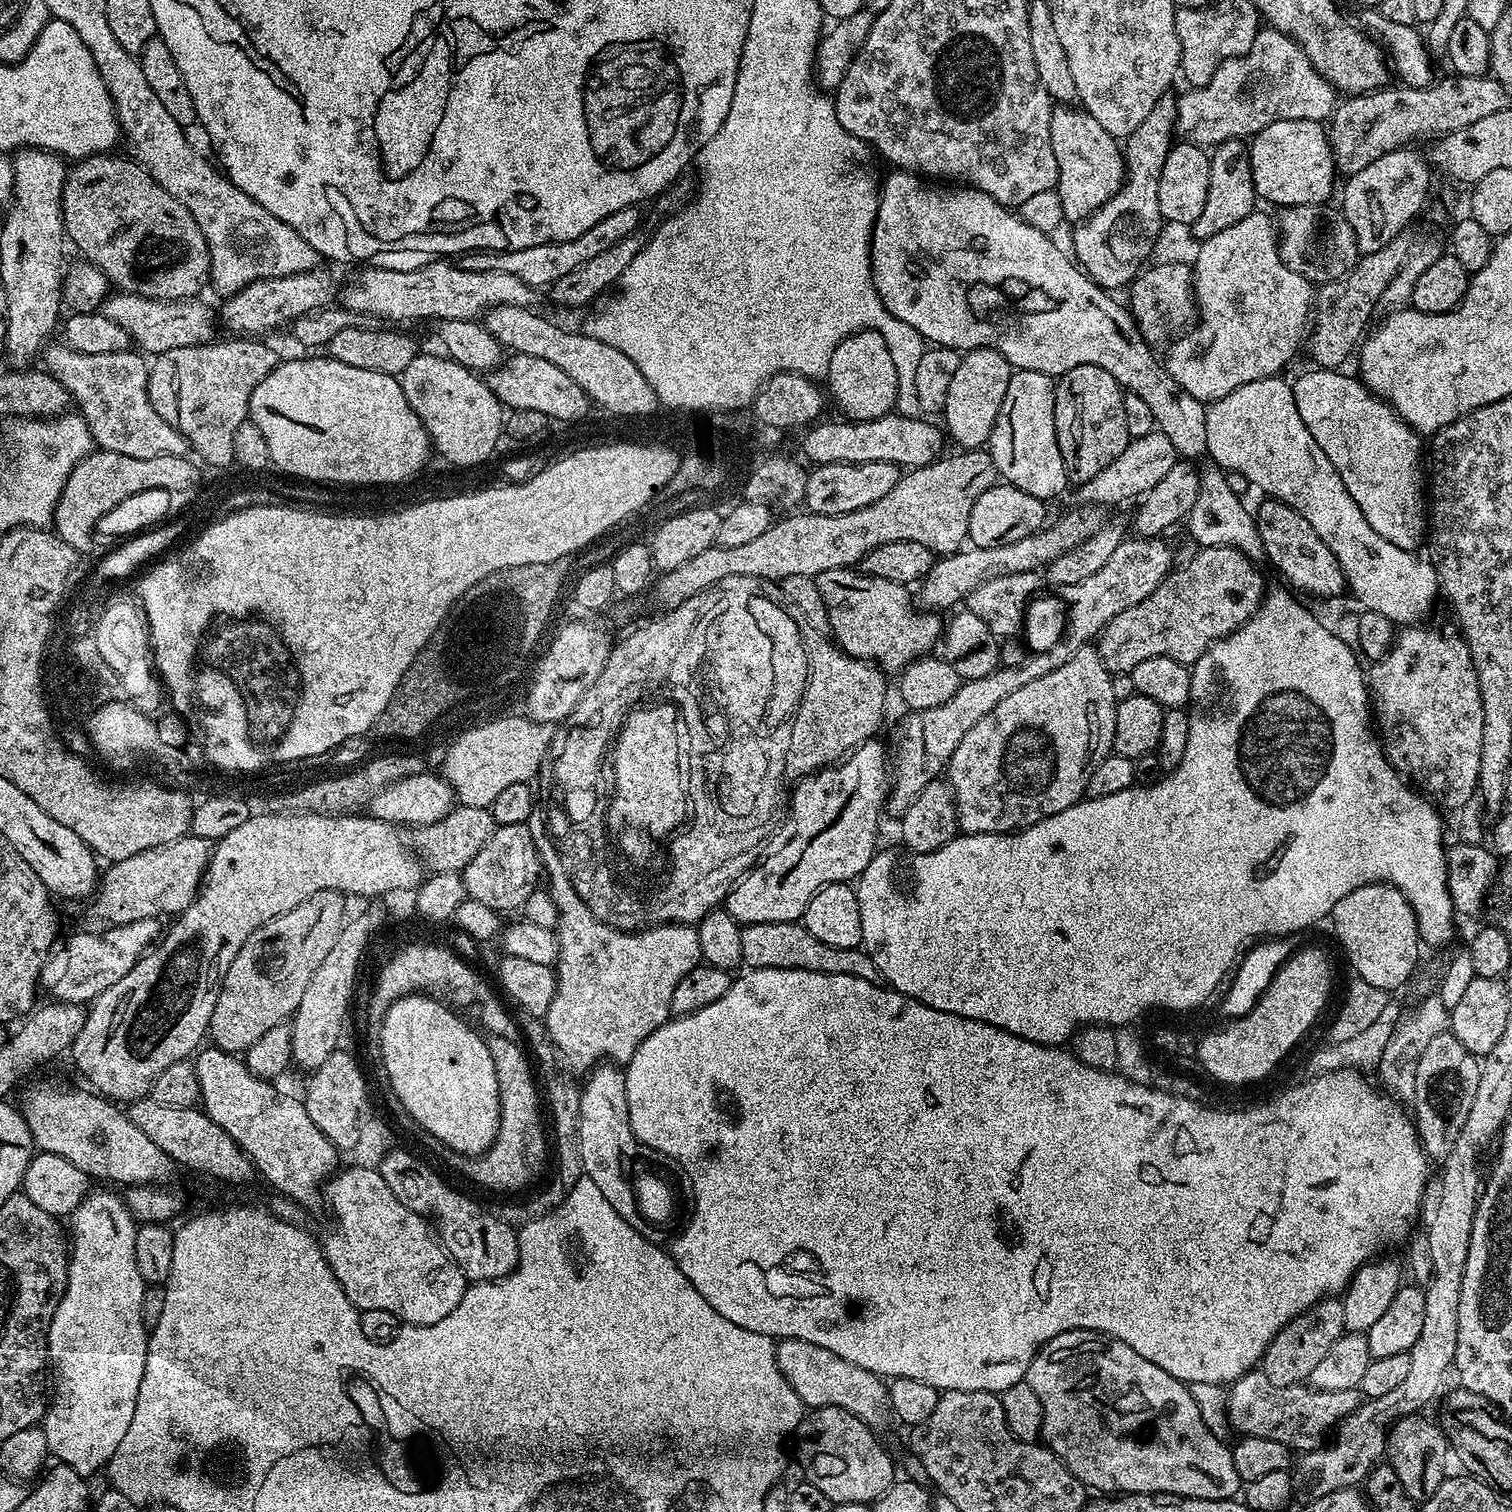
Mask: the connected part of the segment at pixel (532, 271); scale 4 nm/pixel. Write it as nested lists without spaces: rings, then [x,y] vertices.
[[[639,207],[618,210],[610,214],[610,218],[602,218],[598,226],[590,226],[586,234],[578,234],[578,238],[567,240],[566,242],[546,242],[542,246],[526,246],[526,250],[514,250],[513,252],[485,252],[477,250],[465,252],[459,257],[458,263],[462,270],[474,270],[475,272],[501,272],[502,274],[512,274],[514,278],[520,278],[526,282],[533,290],[540,288],[547,289],[558,278],[570,274],[570,270],[582,266],[582,262],[590,262],[590,258],[595,258],[605,250],[610,250],[622,238],[637,235],[640,224]]]

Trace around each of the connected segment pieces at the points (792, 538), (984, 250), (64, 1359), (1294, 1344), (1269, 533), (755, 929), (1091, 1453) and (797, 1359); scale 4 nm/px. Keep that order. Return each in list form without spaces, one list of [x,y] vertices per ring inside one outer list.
[[[960,450],[955,454],[957,456],[945,455],[932,464],[905,471],[894,490],[888,491],[883,498],[878,498],[878,502],[862,506],[862,510],[850,510],[850,514],[818,514],[804,510],[801,511],[801,516],[788,514],[785,515],[788,516],[785,520],[777,519],[767,531],[758,534],[754,542],[746,542],[743,546],[713,546],[702,550],[702,554],[697,554],[695,558],[690,558],[690,562],[678,566],[678,570],[663,573],[655,581],[656,596],[661,609],[682,606],[682,602],[694,598],[694,594],[715,588],[718,582],[722,582],[722,578],[753,576],[779,582],[790,578],[790,574],[816,577],[819,572],[826,570],[850,568],[859,565],[870,550],[886,546],[886,542],[922,542],[922,546],[930,546],[930,550],[937,554],[961,551],[968,540],[970,510],[974,510],[974,502],[978,502],[979,495],[997,484],[998,473],[992,455],[987,450]]]
[[[899,170],[889,171],[889,176],[882,180],[880,190],[880,205],[876,215],[876,225],[872,231],[872,281],[890,314],[894,314],[902,322],[914,326],[918,334],[922,334],[929,345],[939,346],[941,348],[955,348],[957,352],[963,354],[974,350],[975,348],[997,348],[1002,355],[1011,362],[1013,369],[1016,370],[1034,370],[1041,372],[1053,378],[1059,378],[1066,370],[1074,370],[1074,366],[1079,364],[1089,364],[1090,366],[1102,366],[1120,384],[1125,392],[1138,394],[1146,406],[1150,406],[1150,414],[1154,421],[1155,427],[1174,446],[1177,457],[1195,458],[1194,456],[1208,456],[1208,447],[1206,446],[1206,405],[1198,398],[1186,394],[1174,378],[1170,378],[1168,369],[1158,359],[1153,347],[1144,339],[1140,333],[1140,328],[1136,324],[1131,311],[1124,308],[1115,300],[1115,295],[1109,294],[1099,284],[1093,282],[1092,277],[1079,267],[1067,251],[1063,252],[1058,245],[1052,241],[1053,237],[1047,232],[1038,230],[1030,226],[1025,220],[1021,220],[1019,215],[1012,216],[1005,205],[998,203],[990,194],[979,192],[977,188],[967,186],[944,186],[948,188],[939,188],[939,183],[929,182],[910,172]]]
[[[89,1191],[84,1201],[72,1211],[70,1217],[70,1255],[68,1257],[68,1281],[64,1293],[60,1295],[58,1306],[54,1310],[54,1318],[50,1322],[48,1331],[48,1363],[54,1373],[54,1383],[50,1388],[50,1403],[47,1405],[42,1427],[46,1434],[48,1451],[65,1464],[65,1469],[74,1471],[82,1478],[91,1477],[91,1472],[96,1472],[107,1465],[109,1458],[118,1450],[122,1438],[126,1438],[126,1430],[130,1430],[130,1421],[134,1418],[134,1406],[138,1402],[138,1386],[142,1386],[142,1374],[146,1370],[146,1350],[148,1349],[149,1329],[145,1328],[142,1318],[143,1294],[146,1287],[142,1274],[138,1274],[138,1261],[134,1258],[134,1238],[136,1237],[137,1221],[129,1211],[125,1197],[115,1196],[112,1192]]]
[[[1336,1298],[1320,1300],[1290,1322],[1286,1322],[1286,1326],[1282,1326],[1278,1334],[1274,1334],[1274,1338],[1264,1351],[1262,1370],[1274,1386],[1304,1384],[1314,1366],[1318,1366],[1318,1361],[1342,1335],[1345,1335],[1345,1330],[1341,1301]]]
[[[1264,498],[1261,501],[1254,508],[1254,515],[1267,563],[1272,563],[1293,584],[1291,587],[1297,593],[1309,592],[1312,596],[1345,595],[1346,581],[1342,566],[1338,558],[1334,558],[1334,550],[1330,550],[1330,546],[1318,538],[1314,526],[1310,526],[1310,522],[1306,522],[1298,510],[1280,500]]]
[[[758,922],[757,924],[746,924],[741,927],[742,938],[742,961],[748,968],[797,968],[798,970],[810,970],[822,974],[850,974],[854,978],[875,981],[878,973],[874,962],[868,953],[860,948],[839,948],[830,946],[826,942],[818,942],[810,930],[806,930],[803,923],[793,922]]]
[[[1070,1330],[1050,1338],[1036,1352],[1034,1362],[1030,1362],[1026,1382],[1034,1394],[1038,1394],[1038,1402],[1042,1402],[1044,1411],[1043,1443],[1049,1452],[1054,1453],[1067,1468],[1082,1481],[1085,1488],[1095,1490],[1100,1494],[1135,1494],[1146,1492],[1155,1494],[1164,1492],[1167,1496],[1189,1496],[1195,1500],[1231,1500],[1241,1491],[1242,1482],[1238,1478],[1238,1470],[1234,1470],[1234,1460],[1229,1445],[1223,1444],[1221,1437],[1211,1432],[1199,1413],[1198,1402],[1189,1392],[1189,1385],[1183,1384],[1178,1378],[1166,1374],[1162,1366],[1154,1366],[1154,1362],[1146,1362],[1142,1354],[1130,1350],[1126,1342],[1113,1340],[1110,1336],[1103,1336],[1101,1332],[1090,1330]]]
[[[801,1340],[779,1341],[776,1345],[776,1361],[786,1382],[794,1386],[794,1394],[798,1394],[798,1398],[809,1409],[838,1406],[854,1414],[854,1418],[858,1418],[873,1430],[880,1430],[880,1427],[890,1420],[888,1384],[870,1370],[862,1370],[862,1366],[854,1366],[854,1362],[838,1358],[838,1354],[822,1346],[814,1346]]]

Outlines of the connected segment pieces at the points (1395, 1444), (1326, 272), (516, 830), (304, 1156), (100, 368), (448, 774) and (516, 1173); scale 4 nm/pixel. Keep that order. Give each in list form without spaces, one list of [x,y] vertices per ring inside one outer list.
[[[1427,1415],[1404,1416],[1388,1429],[1386,1462],[1402,1482],[1402,1490],[1411,1500],[1423,1502],[1431,1498],[1434,1490],[1446,1479],[1444,1467],[1450,1461],[1448,1441],[1439,1423],[1427,1420]]]
[[[1307,204],[1306,206],[1290,206],[1280,208],[1278,216],[1278,239],[1280,241],[1280,257],[1294,274],[1302,274],[1309,284],[1319,286],[1329,284],[1342,278],[1356,267],[1356,261],[1362,253],[1354,238],[1354,230],[1350,230],[1350,222],[1346,222],[1343,211],[1336,212],[1332,206],[1324,204]]]
[[[526,824],[499,826],[492,837],[474,854],[474,858],[464,867],[464,890],[471,899],[482,902],[482,906],[490,906],[495,912],[507,914],[511,908],[523,909],[526,898],[537,891],[542,880],[540,855],[530,836]]]
[[[215,1046],[201,1047],[195,1053],[194,1067],[203,1112],[242,1146],[257,1173],[268,1179],[269,1186],[308,1208],[321,1203],[322,1189],[338,1168],[338,1150],[334,1142],[314,1126],[304,1109],[303,1099],[296,1097],[295,1100],[275,1088],[275,1083],[260,1080],[239,1055]]]
[[[63,342],[49,343],[43,349],[43,371],[49,372],[60,385],[68,391],[69,397],[78,407],[79,415],[84,417],[92,435],[95,447],[114,454],[127,454],[130,458],[158,458],[159,456],[183,456],[189,451],[188,440],[178,430],[166,422],[154,410],[148,397],[149,361],[139,351],[129,350],[118,354],[82,354]]]
[[[510,719],[486,726],[481,722],[474,724],[445,750],[442,775],[461,805],[491,809],[501,790],[535,781],[552,744],[553,729],[534,719],[522,722]]]
[[[495,1034],[489,1035],[487,1042],[490,1059],[494,1061],[494,1074],[498,1078],[500,1125],[494,1142],[486,1151],[463,1161],[464,1176],[472,1184],[484,1184],[488,1192],[516,1192],[527,1184],[537,1183],[535,1180],[544,1168],[544,1159],[550,1156],[549,1141],[548,1144],[544,1141],[546,1124],[540,1121],[542,1092],[537,1077],[536,1080],[532,1077],[533,1061],[523,1047],[520,1049],[508,1036]]]

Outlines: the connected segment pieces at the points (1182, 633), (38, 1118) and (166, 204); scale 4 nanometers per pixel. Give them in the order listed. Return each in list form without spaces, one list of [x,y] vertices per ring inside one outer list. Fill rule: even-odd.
[[[1221,544],[1204,546],[1189,558],[1188,564],[1180,569],[1169,571],[1164,580],[1138,606],[1130,606],[1130,610],[1122,610],[1112,619],[1098,637],[1098,647],[1102,662],[1113,674],[1130,674],[1138,662],[1146,662],[1146,658],[1174,658],[1174,662],[1191,666],[1216,640],[1229,636],[1238,630],[1256,613],[1265,595],[1264,576],[1257,565],[1246,554]]]
[[[32,1084],[24,1092],[24,1101],[19,1101],[18,1107],[24,1113],[26,1126],[30,1126],[32,1143],[39,1151],[58,1154],[58,1158],[66,1158],[66,1162],[74,1162],[78,1170],[82,1170],[93,1181],[109,1180],[112,1184],[154,1184],[164,1182],[164,1179],[174,1171],[171,1158],[128,1116],[123,1107],[97,1094],[95,1091],[83,1092],[80,1088],[67,1088],[64,1084]]]
[[[101,154],[98,156],[87,156],[85,160],[73,163],[71,165],[68,177],[64,183],[64,197],[62,198],[62,210],[64,211],[64,231],[67,239],[76,243],[76,248],[81,252],[83,259],[87,263],[93,264],[98,270],[102,270],[102,274],[106,274],[111,285],[116,284],[121,293],[131,294],[133,296],[145,296],[151,300],[191,300],[201,295],[204,284],[209,283],[210,277],[210,250],[206,246],[206,238],[202,234],[202,230],[198,226],[198,222],[194,222],[194,218],[190,214],[190,210],[186,210],[186,206],[182,206],[182,202],[178,202],[178,198],[174,198],[169,189],[161,186],[156,179],[146,171],[142,165],[137,164],[135,159],[127,158],[123,160],[117,154]]]

